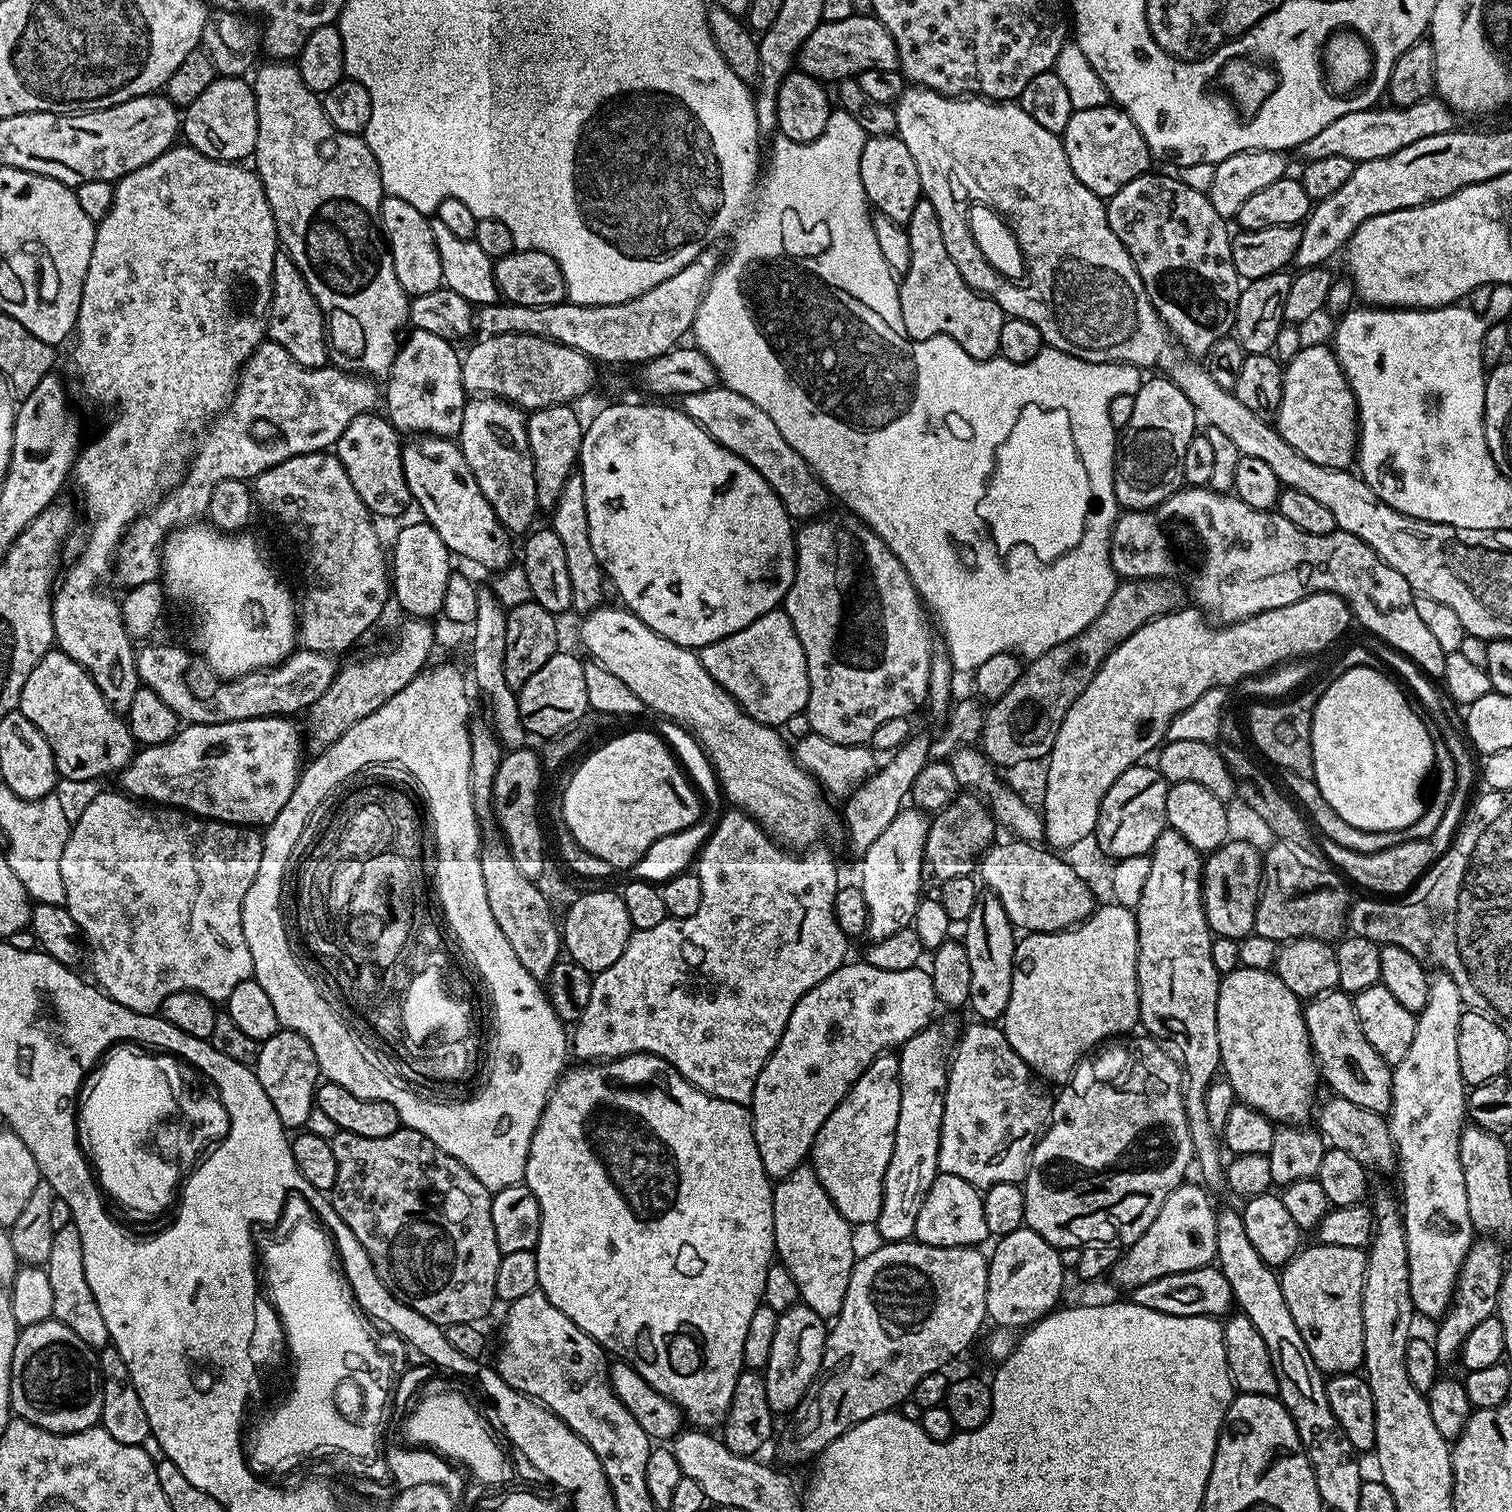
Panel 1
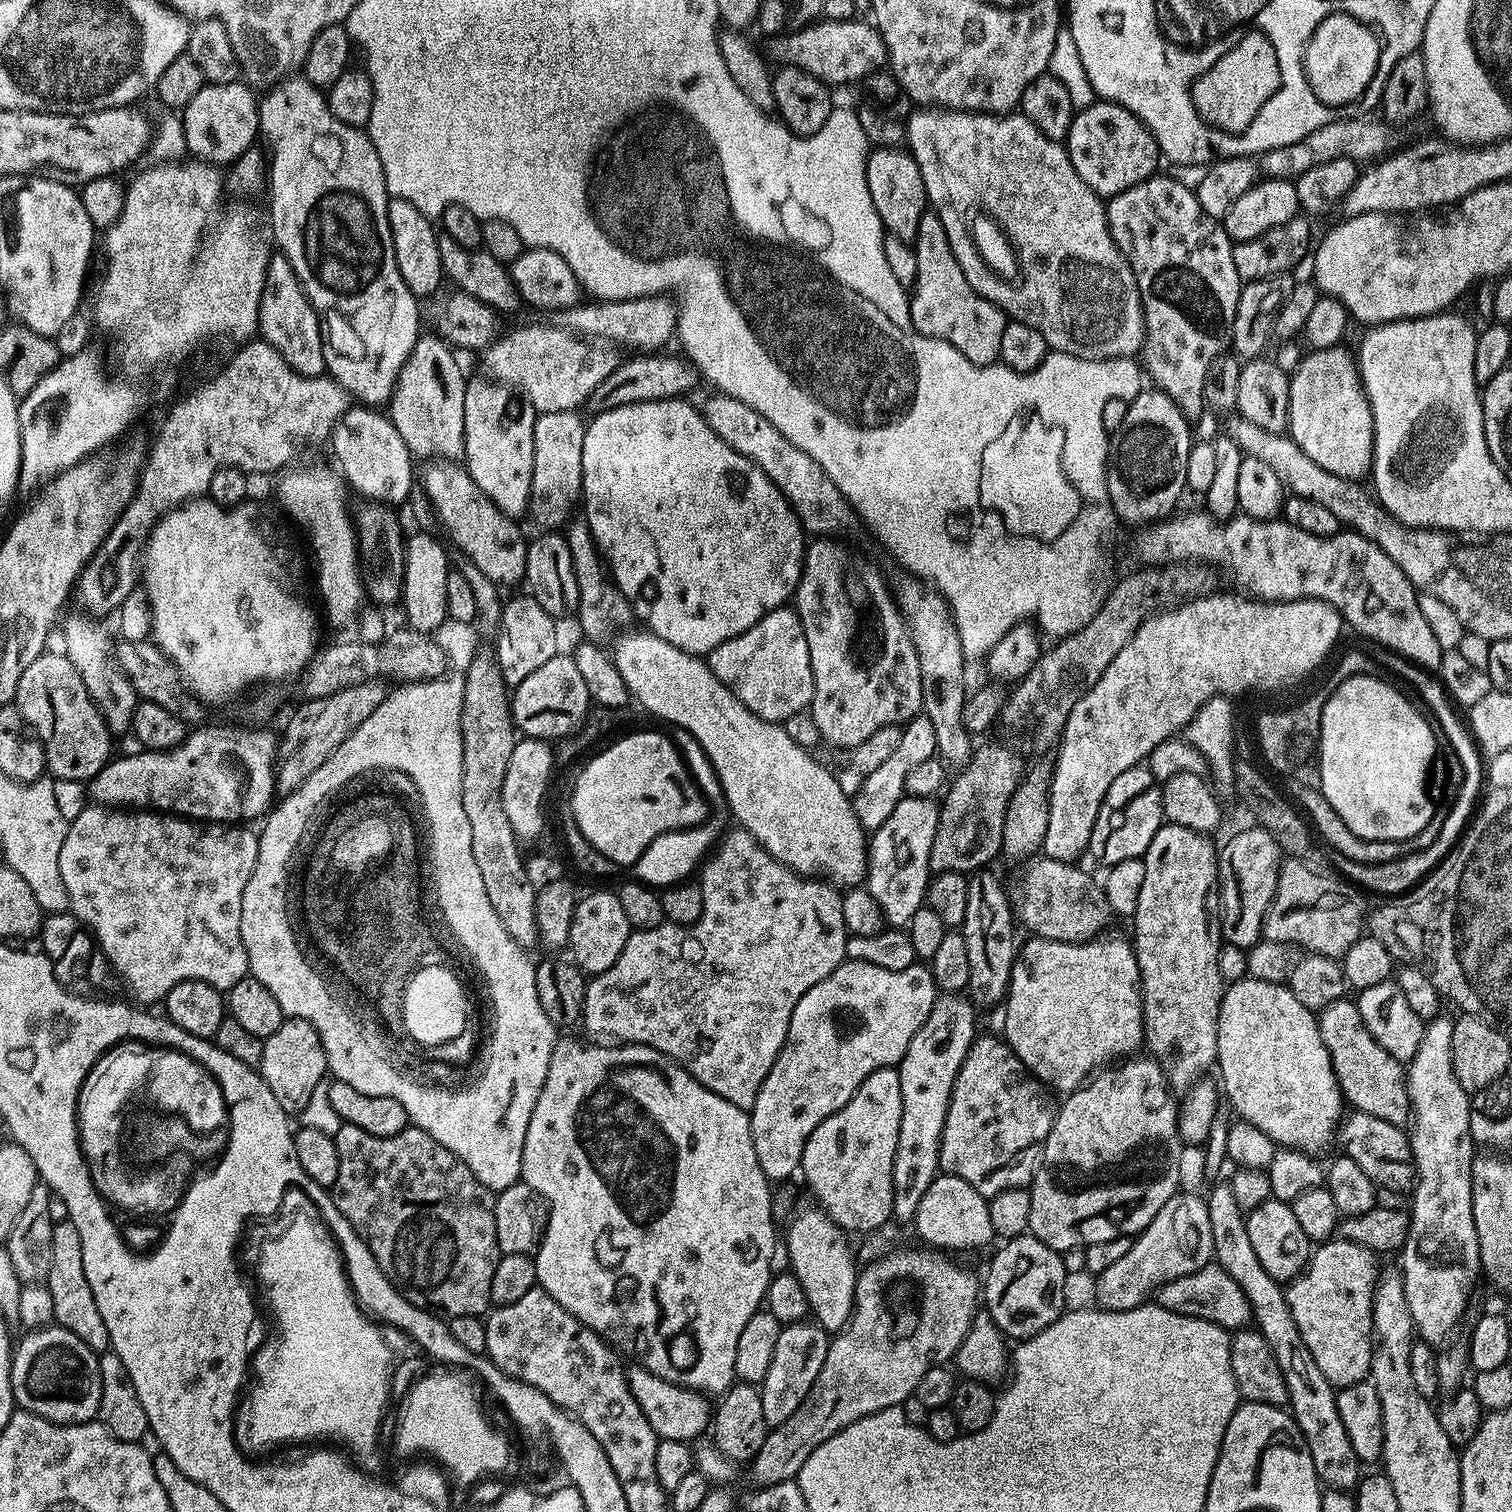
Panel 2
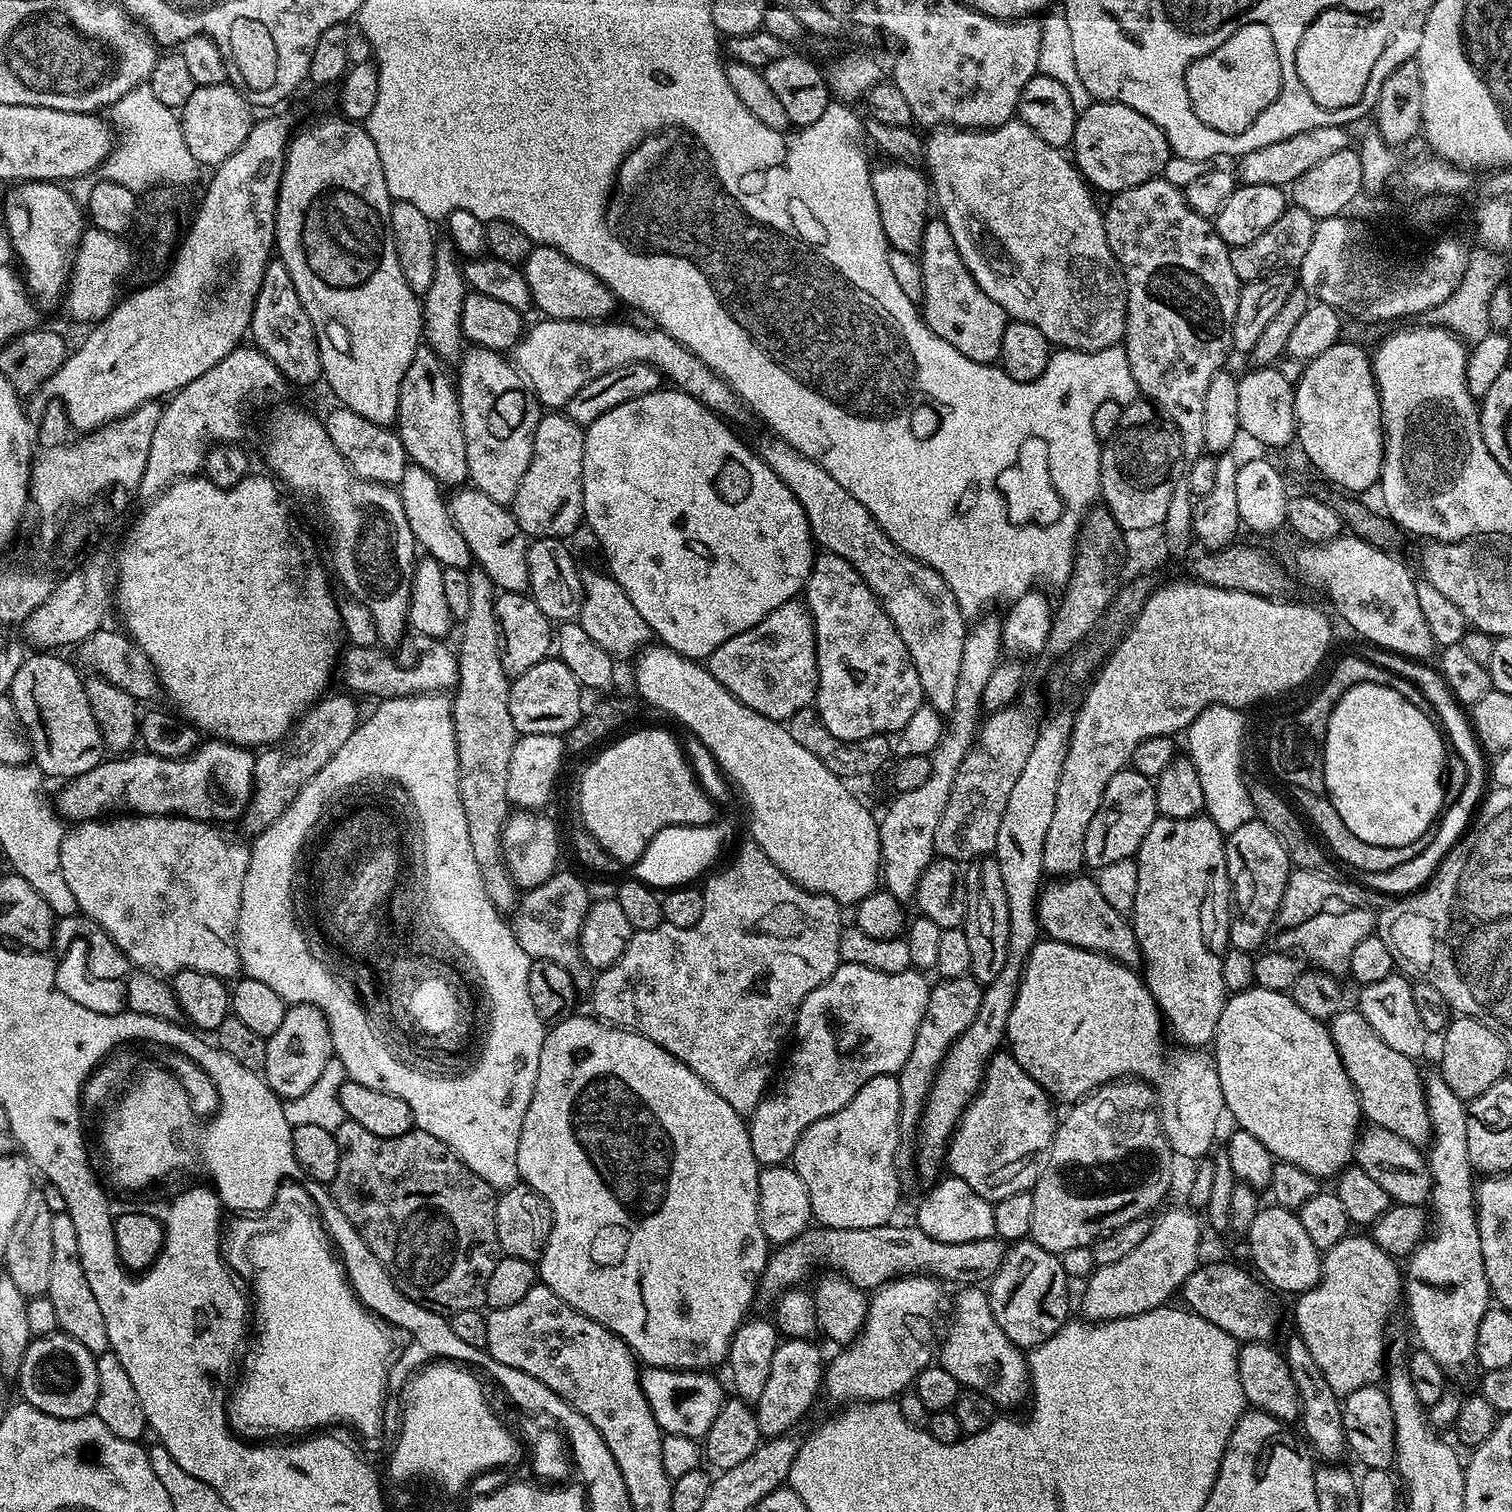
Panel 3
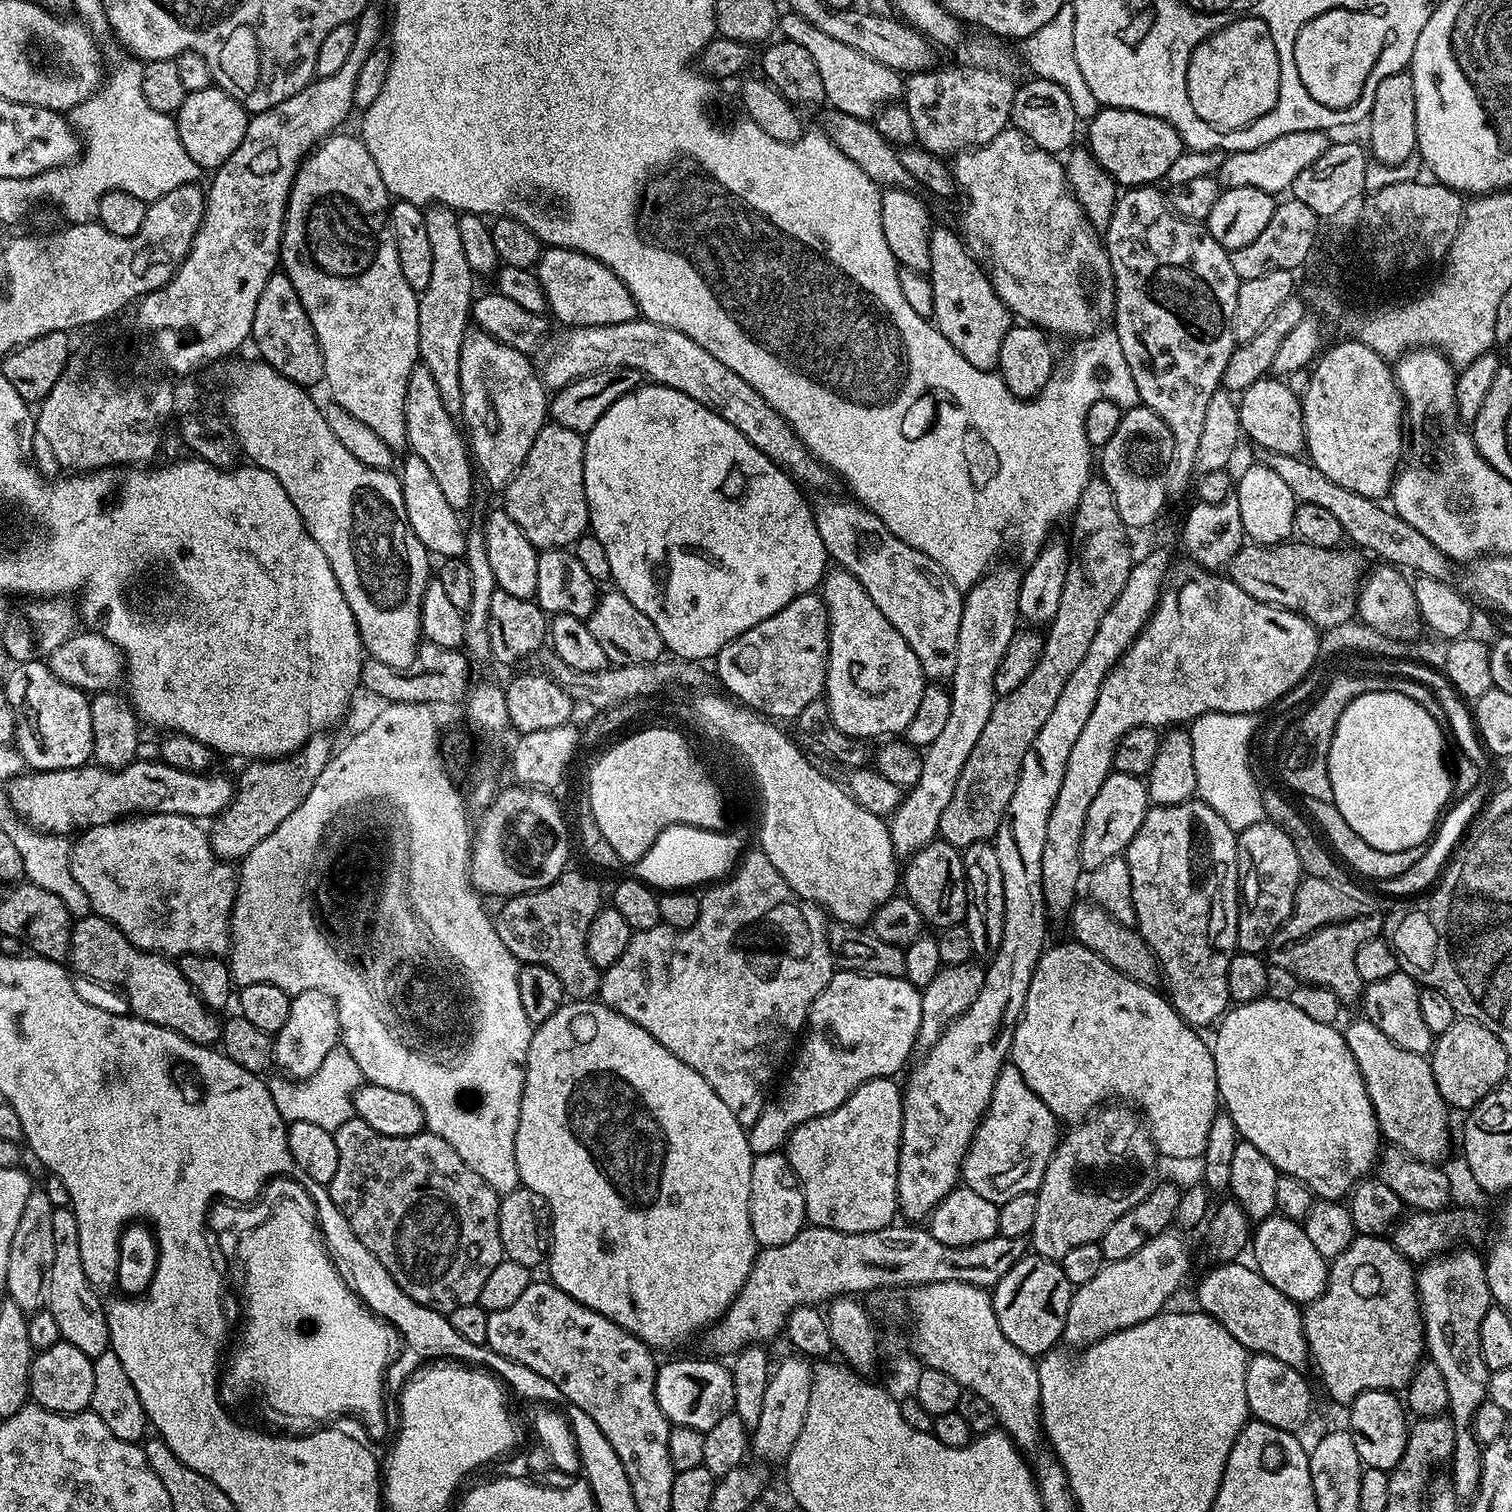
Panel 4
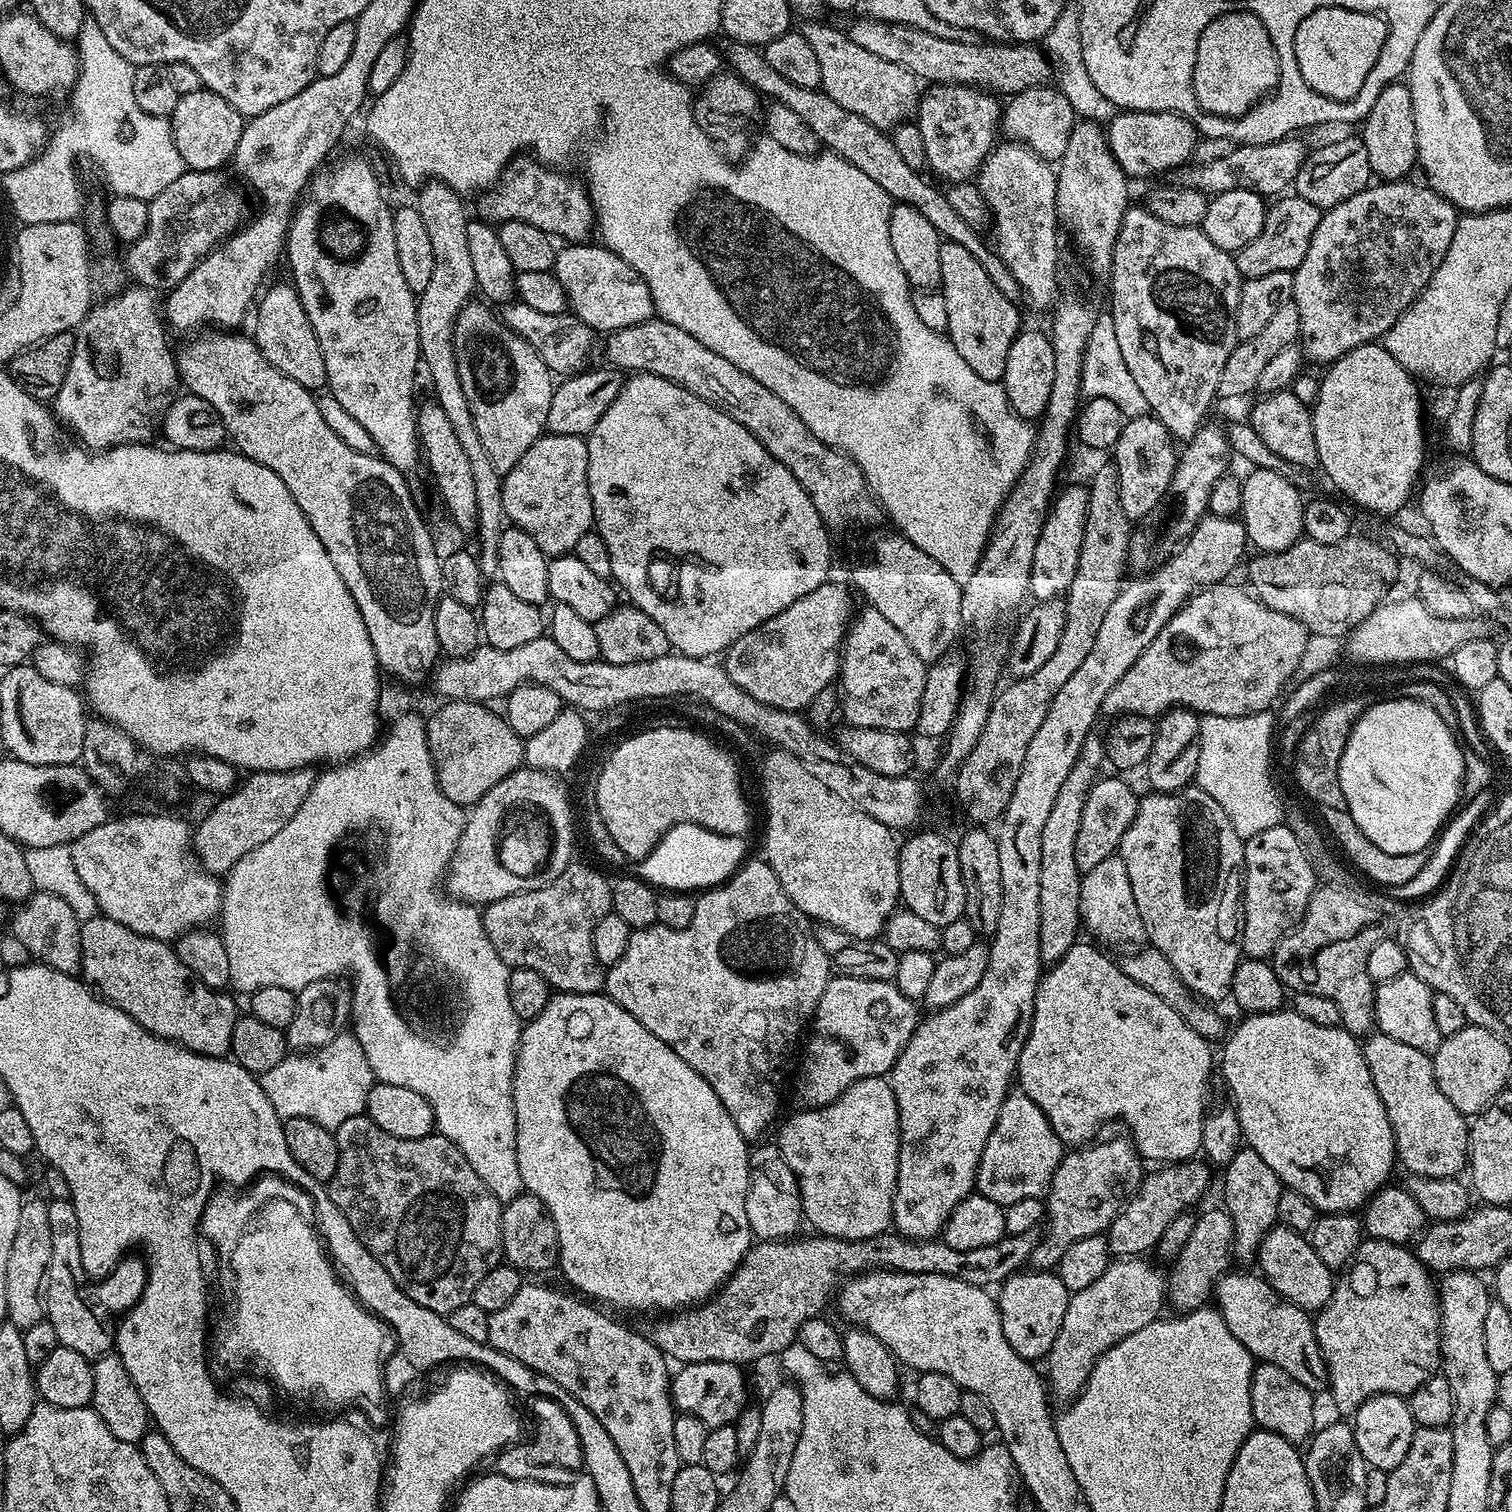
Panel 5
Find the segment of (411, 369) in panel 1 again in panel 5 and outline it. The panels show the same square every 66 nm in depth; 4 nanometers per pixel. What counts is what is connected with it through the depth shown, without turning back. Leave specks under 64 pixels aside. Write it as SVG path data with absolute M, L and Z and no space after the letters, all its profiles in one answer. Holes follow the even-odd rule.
M428 398L425 404L421 403L416 410L416 431L420 438L423 459L428 460L428 468L432 471L432 480L440 491L440 500L448 511L448 516L468 534L475 533L476 519L478 518L478 501L474 494L474 477L470 471L470 461L458 443L450 422L442 406L436 404L435 399Z

